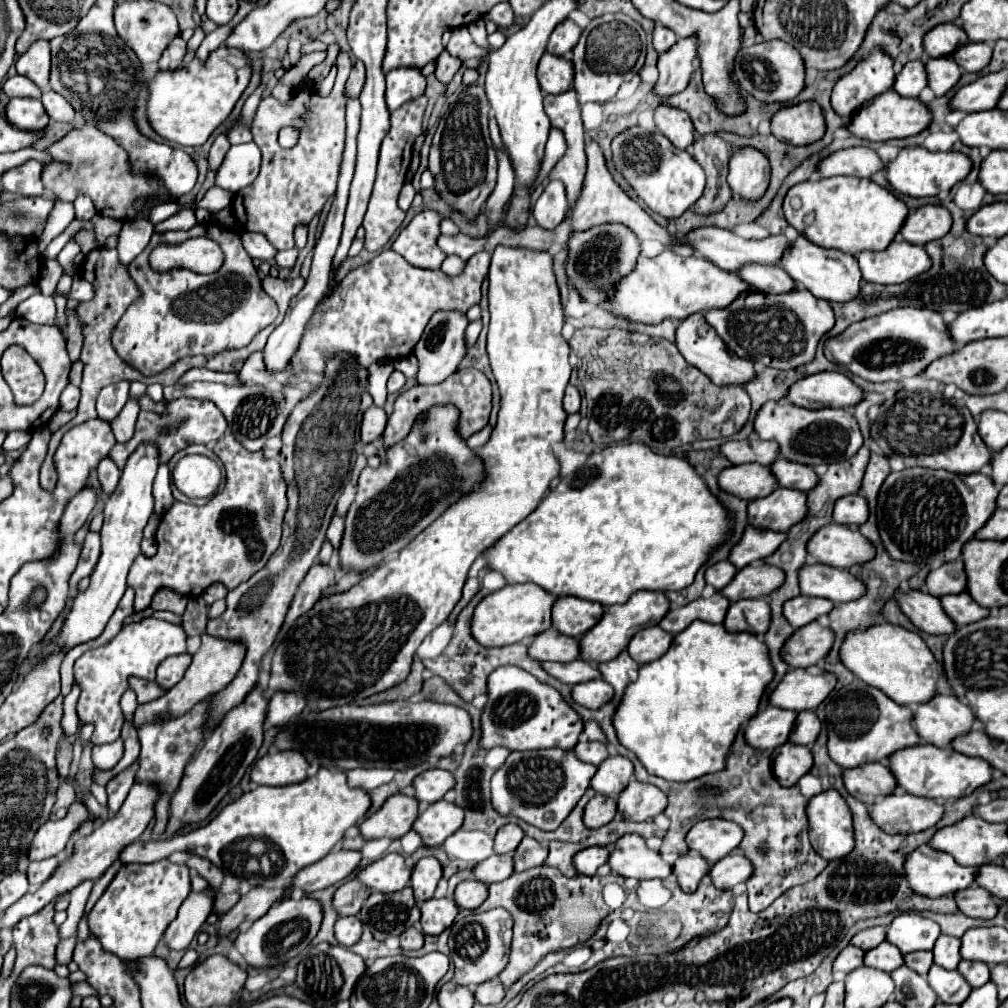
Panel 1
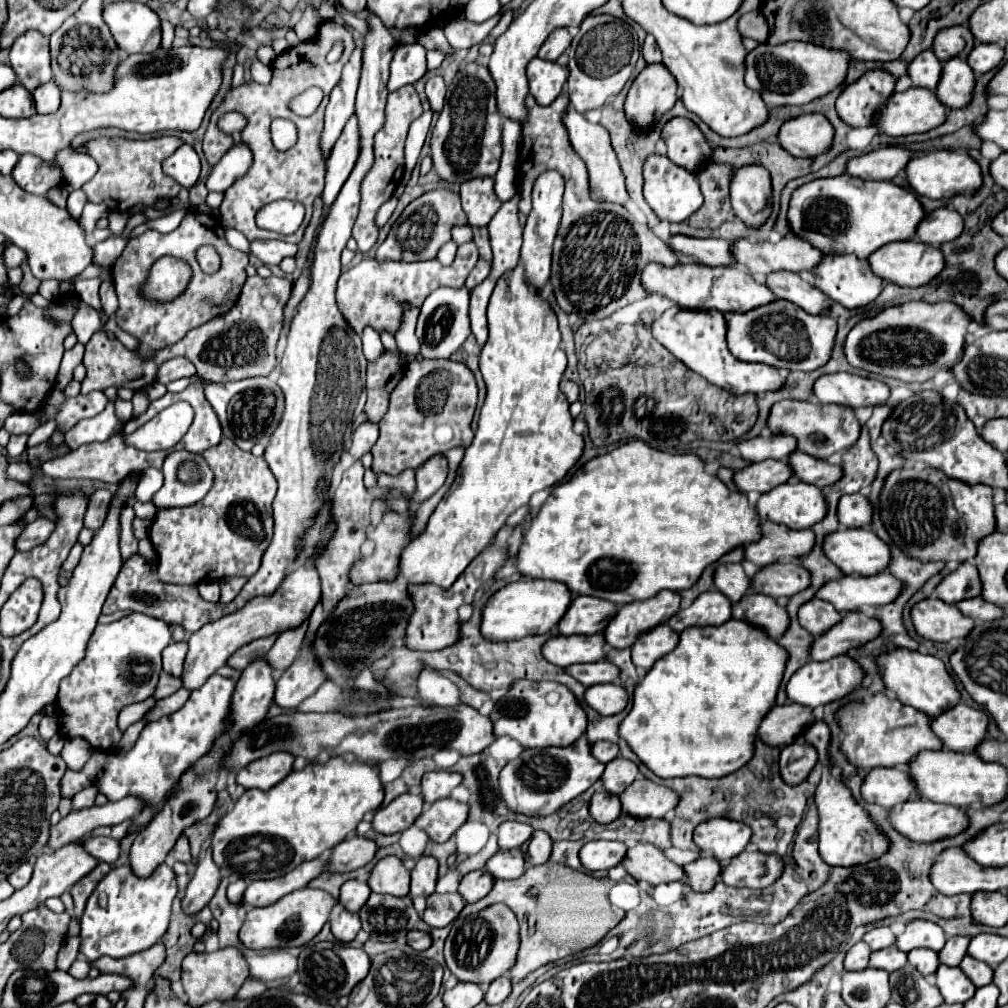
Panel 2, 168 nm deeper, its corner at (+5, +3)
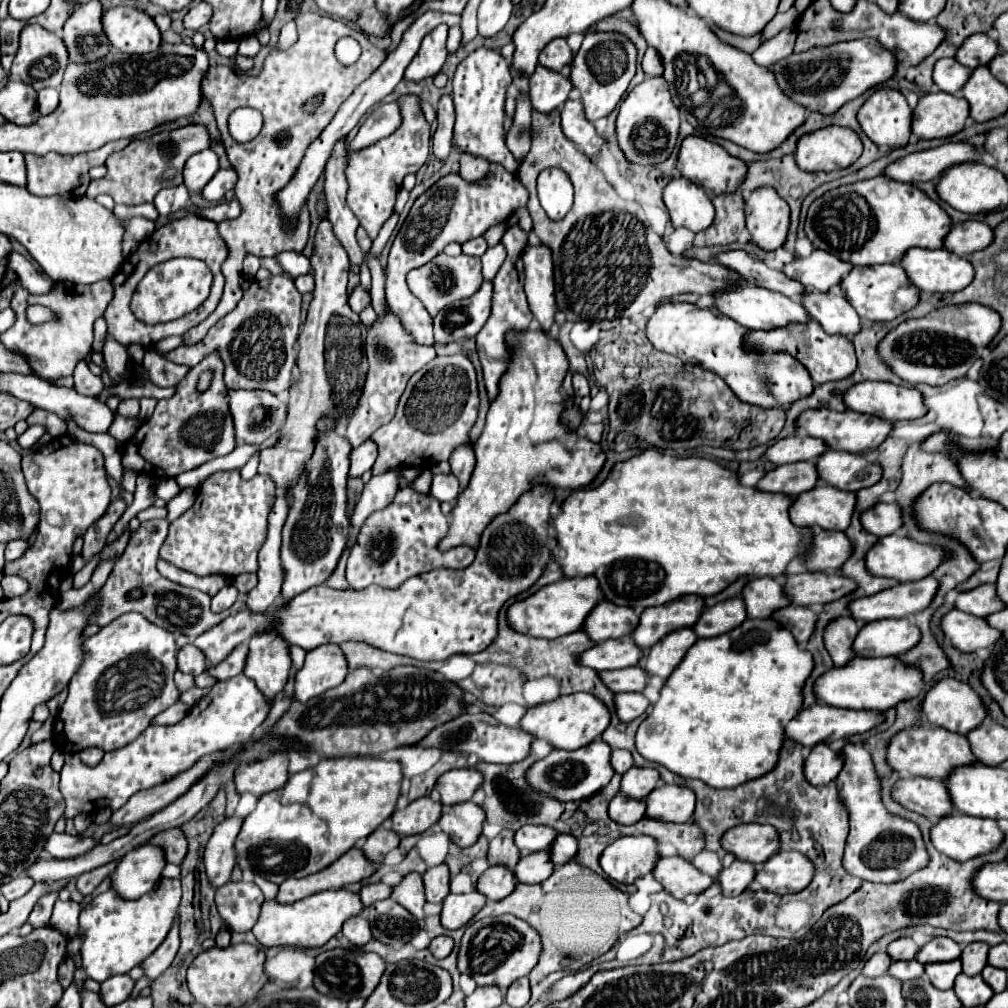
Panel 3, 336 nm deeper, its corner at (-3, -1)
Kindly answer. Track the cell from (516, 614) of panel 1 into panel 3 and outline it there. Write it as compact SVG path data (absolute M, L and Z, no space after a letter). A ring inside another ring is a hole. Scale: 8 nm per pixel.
M563 577L561 581L545 585L535 595L515 603L507 611L507 617L509 617L509 621L513 621L513 629L521 629L521 633L553 639L553 637L561 637L561 635L579 631L583 627L587 615L591 613L591 609L601 599L603 599L603 593L601 593L599 581L595 577L581 577L581 579Z

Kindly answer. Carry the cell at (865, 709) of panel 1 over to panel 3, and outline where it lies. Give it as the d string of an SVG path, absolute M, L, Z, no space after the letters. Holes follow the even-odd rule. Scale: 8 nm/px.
M929 723L895 735L887 749L887 759L889 765L895 771L899 771L901 777L931 777L931 779L947 779L953 769L977 763L977 757L971 753L969 741L963 735L949 733L947 729L937 729L937 725Z

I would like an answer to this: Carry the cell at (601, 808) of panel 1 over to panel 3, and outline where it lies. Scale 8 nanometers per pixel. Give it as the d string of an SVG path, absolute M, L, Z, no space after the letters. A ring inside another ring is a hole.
M619 793L611 803L609 803L609 815L613 821L621 825L633 825L645 817L645 801L631 799L623 793Z

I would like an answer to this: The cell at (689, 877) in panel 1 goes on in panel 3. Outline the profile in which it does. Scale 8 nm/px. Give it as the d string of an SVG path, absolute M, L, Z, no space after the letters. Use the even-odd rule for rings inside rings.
M735 861L731 867L727 867L727 869L723 869L719 873L721 893L725 893L729 897L741 895L751 885L755 875L757 875L757 867L755 865L751 865L747 861Z

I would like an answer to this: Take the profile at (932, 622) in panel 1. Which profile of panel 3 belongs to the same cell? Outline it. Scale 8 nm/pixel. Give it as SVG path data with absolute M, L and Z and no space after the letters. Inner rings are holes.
M953 609L941 623L949 641L965 653L991 647L1001 639L1001 631L993 629L985 619L965 615L963 611Z

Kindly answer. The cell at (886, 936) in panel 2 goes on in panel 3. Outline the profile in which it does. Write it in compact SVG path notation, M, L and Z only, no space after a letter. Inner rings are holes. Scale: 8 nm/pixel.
M901 937L901 939L893 941L893 943L887 947L887 953L889 953L895 961L899 961L899 959L911 961L911 959L915 959L915 955L919 953L919 947L917 947L917 943L915 943L913 939Z

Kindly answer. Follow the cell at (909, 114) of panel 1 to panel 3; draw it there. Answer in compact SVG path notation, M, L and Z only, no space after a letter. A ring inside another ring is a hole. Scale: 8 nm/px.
M929 93L913 111L913 135L919 139L945 139L963 131L969 119L969 103L961 95Z

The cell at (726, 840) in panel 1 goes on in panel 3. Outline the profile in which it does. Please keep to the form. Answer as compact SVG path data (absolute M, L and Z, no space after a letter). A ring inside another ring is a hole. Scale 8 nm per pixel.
M745 823L729 829L721 839L721 845L725 845L729 853L737 855L737 859L761 867L779 851L779 833L773 825Z

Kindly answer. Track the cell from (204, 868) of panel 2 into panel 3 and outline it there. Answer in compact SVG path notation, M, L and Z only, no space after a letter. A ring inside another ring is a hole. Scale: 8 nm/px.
M227 817L219 823L205 849L205 869L213 887L221 887L229 881L235 865L235 837L239 835L243 817Z

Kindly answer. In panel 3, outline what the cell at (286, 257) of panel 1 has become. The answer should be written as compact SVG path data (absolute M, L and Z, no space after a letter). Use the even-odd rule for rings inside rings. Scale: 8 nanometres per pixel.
M311 275L297 277L297 279L295 279L295 287L297 287L297 291L299 291L301 295L305 295L305 293L313 293L313 289L315 289L315 281L313 281Z

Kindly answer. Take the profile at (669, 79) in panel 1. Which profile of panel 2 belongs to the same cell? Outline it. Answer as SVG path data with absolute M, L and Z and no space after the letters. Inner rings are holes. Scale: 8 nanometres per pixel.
M651 63L633 81L625 101L625 113L637 129L645 131L673 107L675 99L677 81L673 73L663 63Z

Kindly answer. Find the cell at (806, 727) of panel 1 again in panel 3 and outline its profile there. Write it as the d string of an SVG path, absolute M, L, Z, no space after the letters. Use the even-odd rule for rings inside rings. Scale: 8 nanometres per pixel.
M853 743L843 747L847 757L845 769L837 777L841 799L849 809L849 837L845 843L843 865L845 871L871 883L897 883L907 879L911 873L927 867L929 853L923 843L923 835L913 821L891 815L881 801L881 783L875 773L871 755Z

